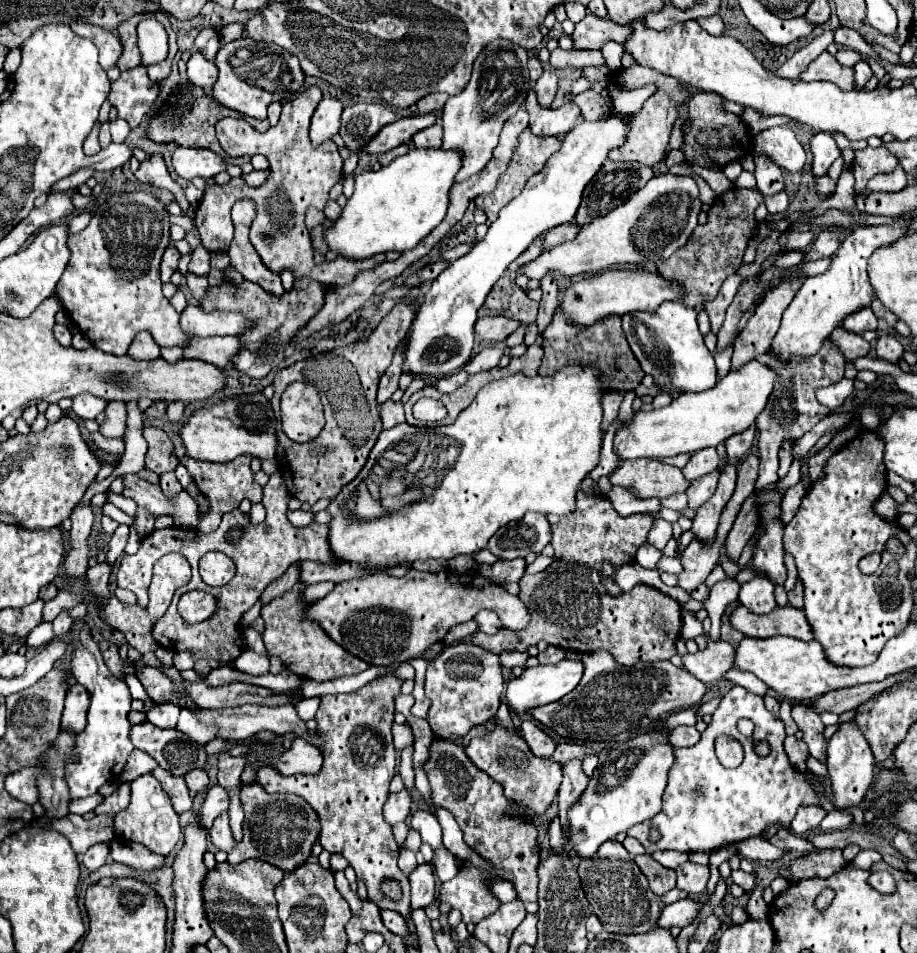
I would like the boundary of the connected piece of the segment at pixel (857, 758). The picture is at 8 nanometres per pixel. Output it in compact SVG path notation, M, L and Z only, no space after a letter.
M845 722L841 724L839 732L831 738L827 748L827 776L833 784L833 806L835 810L843 812L847 808L855 808L863 802L869 786L875 780L875 760L871 748L863 734L859 732L857 724Z

